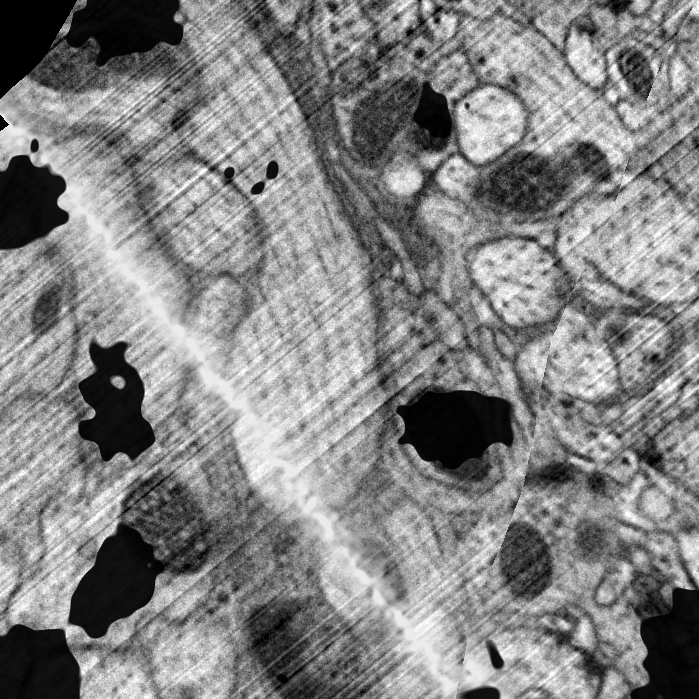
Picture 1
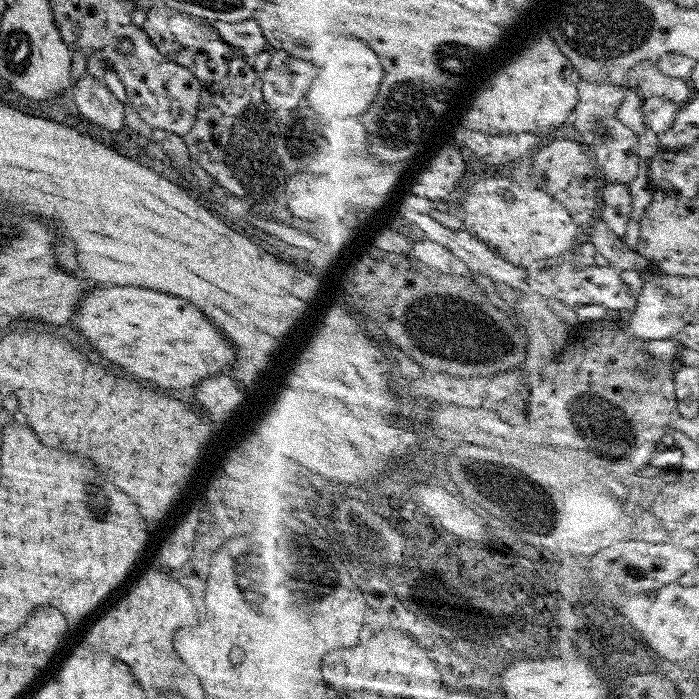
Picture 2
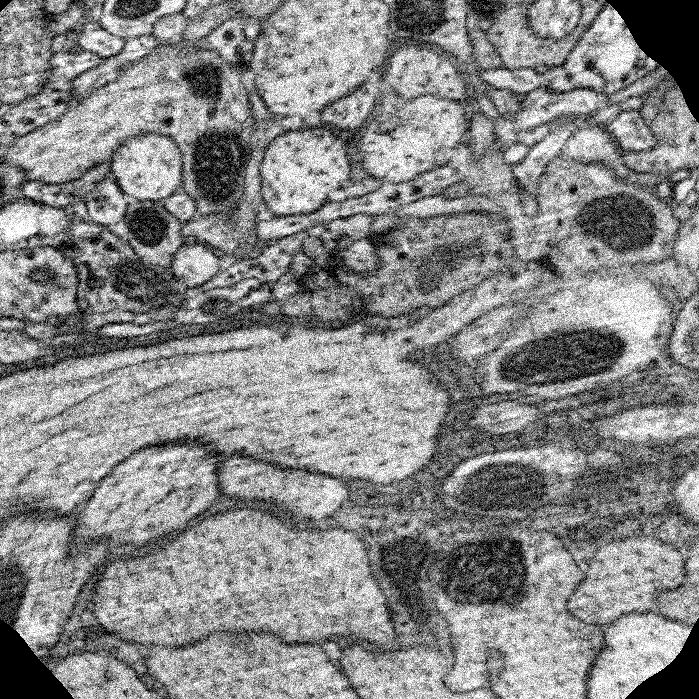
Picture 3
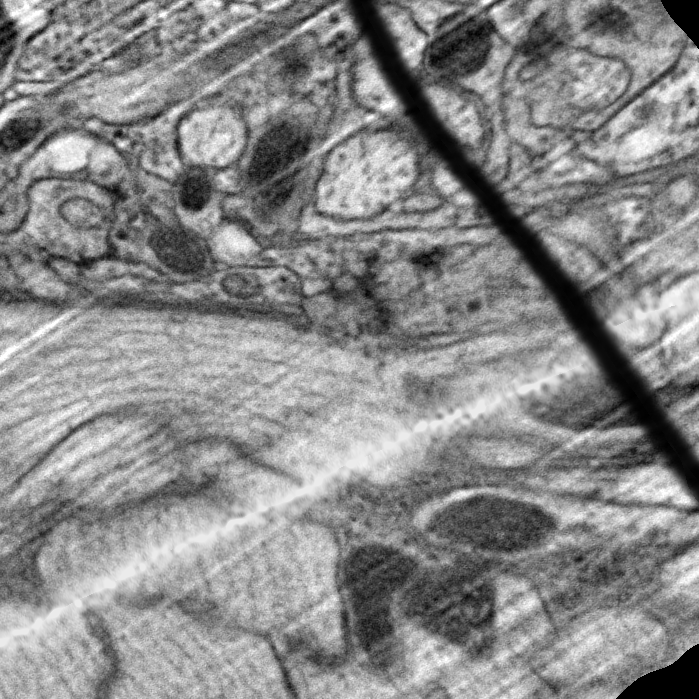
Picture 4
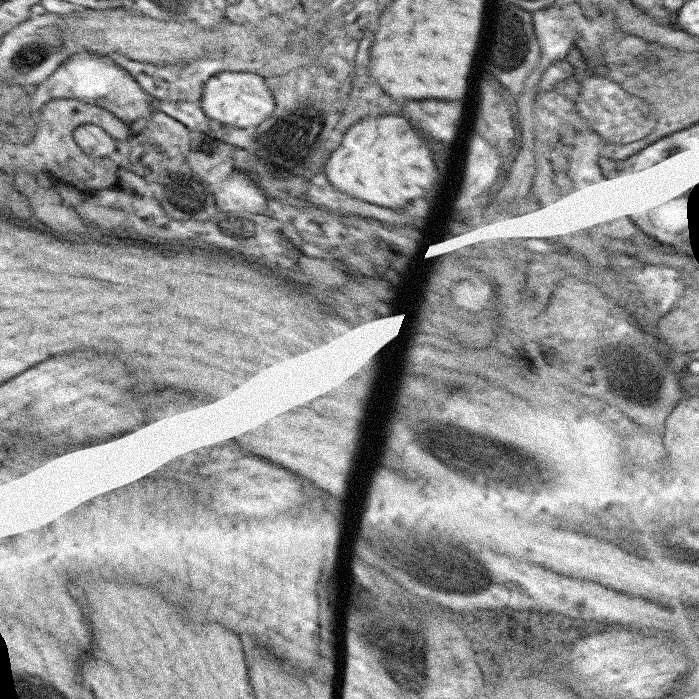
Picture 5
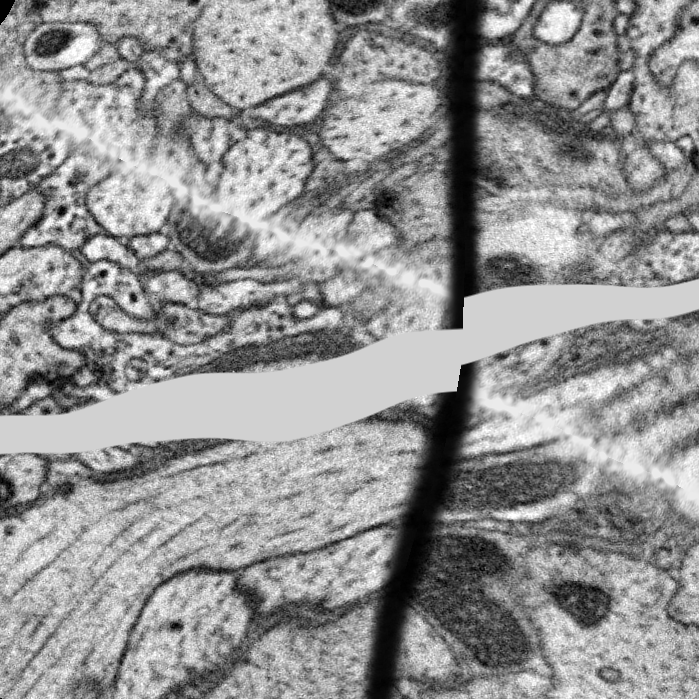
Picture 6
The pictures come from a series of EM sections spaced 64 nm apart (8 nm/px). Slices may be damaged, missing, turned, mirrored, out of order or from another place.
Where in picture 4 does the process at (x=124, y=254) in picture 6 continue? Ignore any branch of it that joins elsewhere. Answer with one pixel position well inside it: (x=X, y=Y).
(x=165, y=159)

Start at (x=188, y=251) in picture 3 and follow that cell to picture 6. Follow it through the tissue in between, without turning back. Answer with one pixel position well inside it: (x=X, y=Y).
(x=218, y=300)

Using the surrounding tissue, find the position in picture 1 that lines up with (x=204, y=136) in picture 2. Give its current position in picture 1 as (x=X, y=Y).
(x=350, y=83)

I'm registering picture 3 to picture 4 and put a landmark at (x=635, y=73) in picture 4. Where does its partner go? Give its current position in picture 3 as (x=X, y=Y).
(x=583, y=2)

